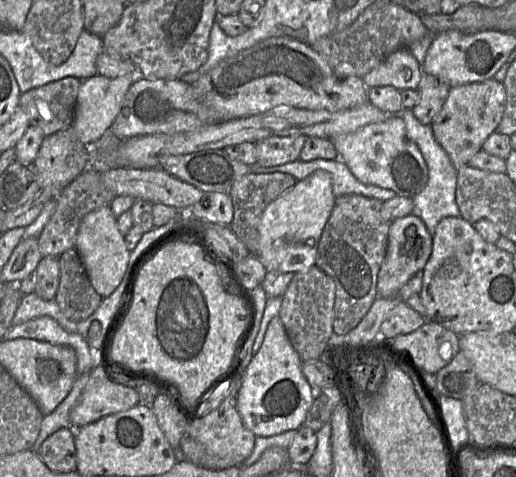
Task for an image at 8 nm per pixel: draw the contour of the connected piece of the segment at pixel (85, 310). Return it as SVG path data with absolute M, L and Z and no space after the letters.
M75 248L65 251L58 259L60 282L55 301L67 319L86 320L98 309L103 298L92 286Z

